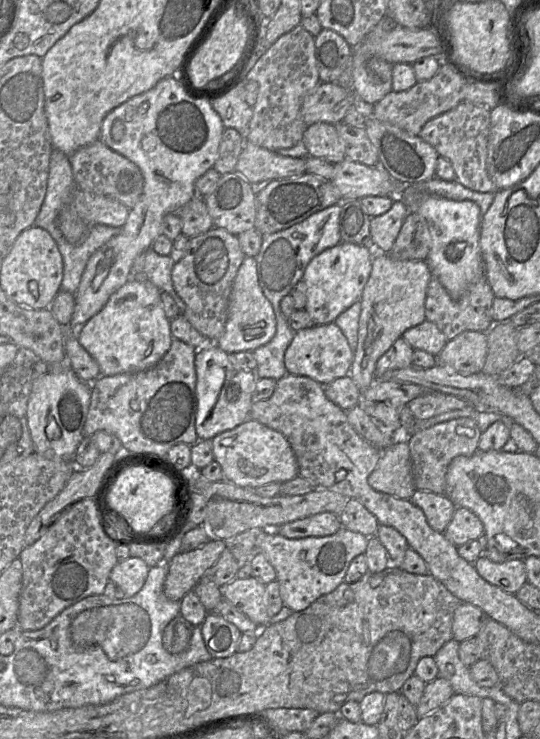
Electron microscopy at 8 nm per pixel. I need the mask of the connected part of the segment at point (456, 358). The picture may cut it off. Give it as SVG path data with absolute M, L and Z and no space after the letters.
M465 331L446 343L438 355L438 363L464 375L480 373L487 353L487 333Z

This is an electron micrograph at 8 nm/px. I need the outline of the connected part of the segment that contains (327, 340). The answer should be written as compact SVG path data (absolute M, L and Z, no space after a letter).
M334 322L297 331L284 356L288 373L311 378L321 385L349 376L353 360L354 352L350 349L347 338Z

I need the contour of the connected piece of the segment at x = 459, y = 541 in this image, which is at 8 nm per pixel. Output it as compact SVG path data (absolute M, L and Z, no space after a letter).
M457 507L443 534L458 547L468 541L477 540L484 534L484 526L479 517L471 510L465 507Z

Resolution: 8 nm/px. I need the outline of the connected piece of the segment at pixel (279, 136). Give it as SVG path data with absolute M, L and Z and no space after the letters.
M301 25L296 26L266 50L245 79L259 85L245 144L250 143L277 152L302 142L308 127L301 115L302 100L321 82L315 55L315 37Z

